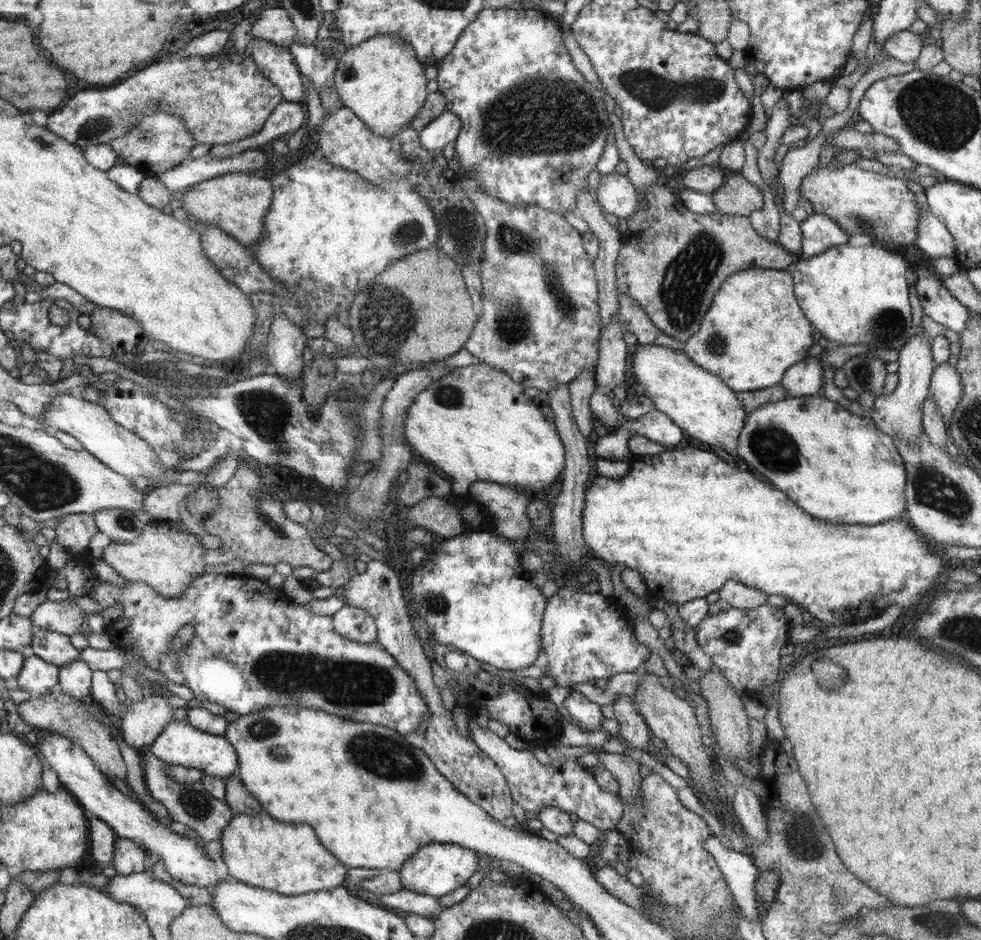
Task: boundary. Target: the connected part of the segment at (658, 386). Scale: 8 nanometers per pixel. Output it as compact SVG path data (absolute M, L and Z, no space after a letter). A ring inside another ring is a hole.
M641 345L632 352L632 370L642 396L654 403L654 409L663 412L686 434L712 450L736 450L741 430L748 418L739 394L719 375L697 366L688 355L669 347Z

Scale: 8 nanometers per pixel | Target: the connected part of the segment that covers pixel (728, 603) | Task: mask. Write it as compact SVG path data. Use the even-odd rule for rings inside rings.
M730 580L718 590L718 594L724 606L748 611L767 604L768 598L768 595L760 590Z

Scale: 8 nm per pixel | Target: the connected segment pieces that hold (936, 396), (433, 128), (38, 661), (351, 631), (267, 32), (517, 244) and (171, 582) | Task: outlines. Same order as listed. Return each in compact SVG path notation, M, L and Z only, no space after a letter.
M948 362L938 365L932 373L929 394L938 404L943 416L949 417L957 408L962 398L962 383L957 368Z
M445 110L419 132L419 141L428 150L438 150L454 142L461 128L461 120L456 114Z
M26 654L25 664L15 685L32 696L44 695L57 690L60 682L60 667L46 662L38 655Z
M344 606L341 613L334 616L335 630L354 642L377 642L375 618L362 608Z
M266 4L259 13L258 21L252 25L253 39L267 40L287 49L294 44L297 28L286 10Z
M466 181L464 191L476 206L476 210L485 219L485 225L488 227L488 236L485 238L485 252L480 264L480 276L482 276L482 284L484 284L484 304L480 308L482 313L481 320L478 321L478 328L473 331L473 335L469 341L465 343L465 349L468 350L475 358L482 363L488 364L493 368L505 371L506 374L512 376L514 380L522 383L522 386L528 388L536 388L540 393L550 393L553 389L558 389L558 386L566 385L570 381L576 380L582 373L592 370L595 372L598 361L601 360L600 340L603 324L600 315L600 284L596 284L594 278L594 270L592 270L592 260L588 260L588 251L584 245L584 235L576 232L566 220L564 216L558 216L553 211L546 210L545 207L538 205L524 205L516 208L510 206L489 194L485 194L477 188L477 185L472 185Z
M147 522L143 532L130 544L109 543L101 558L126 581L146 583L158 594L176 598L195 578L206 573L206 562L202 557L204 550L201 539L179 524Z

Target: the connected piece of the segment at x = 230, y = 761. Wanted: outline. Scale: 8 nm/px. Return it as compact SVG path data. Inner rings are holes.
M184 721L172 722L166 726L161 736L150 745L152 754L156 754L162 762L171 766L195 768L204 775L217 776L227 780L239 769L239 759L236 747L224 735L210 734L198 730L192 723Z

